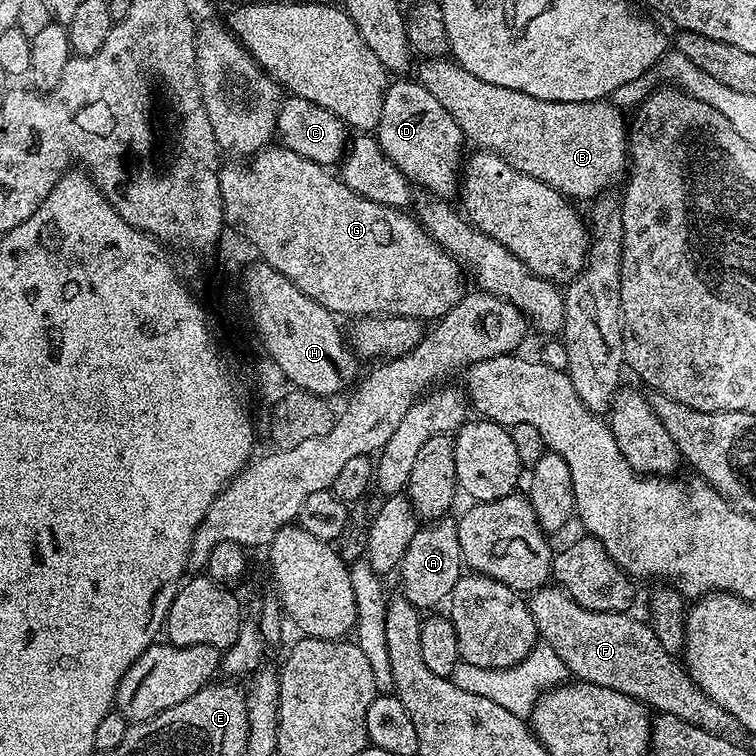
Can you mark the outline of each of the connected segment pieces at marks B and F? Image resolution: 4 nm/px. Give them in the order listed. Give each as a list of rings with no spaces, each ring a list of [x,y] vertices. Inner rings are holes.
[[[451,58],[421,59],[415,65],[414,76],[446,106],[446,114],[458,122],[477,149],[500,156],[514,170],[549,184],[565,198],[591,201],[612,190],[616,183],[619,185],[629,171],[629,125],[625,113],[607,99],[558,102],[534,98],[522,94],[522,90],[506,90],[506,86],[482,82],[482,78],[474,78],[470,70]]]
[[[545,586],[532,592],[528,600],[528,608],[532,611],[532,617],[541,641],[548,644],[562,658],[563,664],[568,668],[569,675],[577,681],[618,690],[619,693],[642,701],[655,713],[672,714],[682,718],[682,722],[690,722],[715,736],[722,736],[733,742],[741,739],[742,729],[738,718],[734,718],[734,714],[726,714],[726,710],[722,710],[722,706],[715,704],[688,677],[687,671],[681,667],[671,653],[661,646],[652,628],[643,619],[641,619],[642,621],[635,620],[632,614],[628,612],[586,610],[586,606],[578,606],[578,602],[574,602],[571,596],[559,586]]]

